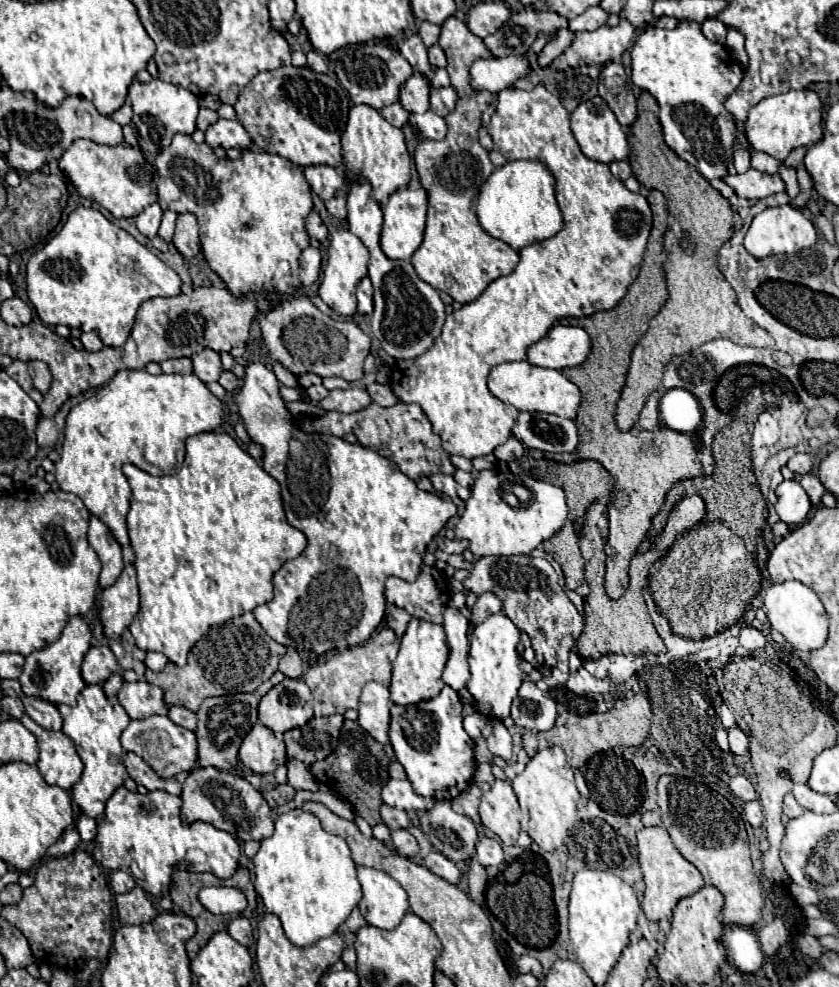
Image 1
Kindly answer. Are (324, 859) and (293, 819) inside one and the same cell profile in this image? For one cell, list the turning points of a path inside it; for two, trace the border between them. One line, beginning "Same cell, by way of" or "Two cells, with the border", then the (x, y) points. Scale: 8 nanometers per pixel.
Same cell, by way of (309, 839)

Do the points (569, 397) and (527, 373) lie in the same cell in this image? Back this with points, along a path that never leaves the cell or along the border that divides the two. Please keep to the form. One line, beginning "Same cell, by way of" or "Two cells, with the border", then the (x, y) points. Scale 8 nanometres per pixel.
Same cell, by way of (531, 399)

